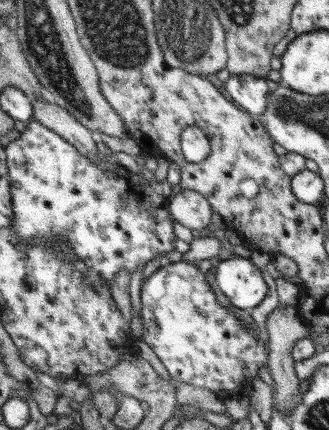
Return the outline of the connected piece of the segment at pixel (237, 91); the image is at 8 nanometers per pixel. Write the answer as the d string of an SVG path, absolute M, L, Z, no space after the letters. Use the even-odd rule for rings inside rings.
M251 74L230 75L225 82L226 92L233 102L260 119L270 105L270 88L265 77Z

